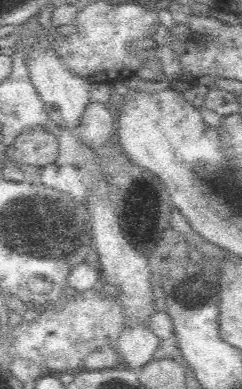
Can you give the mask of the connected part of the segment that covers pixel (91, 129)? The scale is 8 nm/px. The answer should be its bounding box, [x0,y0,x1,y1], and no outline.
[76,103,116,151]

